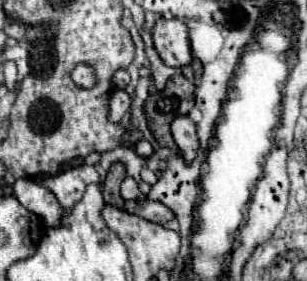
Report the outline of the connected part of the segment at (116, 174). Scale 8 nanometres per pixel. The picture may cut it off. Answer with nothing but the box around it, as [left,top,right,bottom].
[103,163,127,207]

